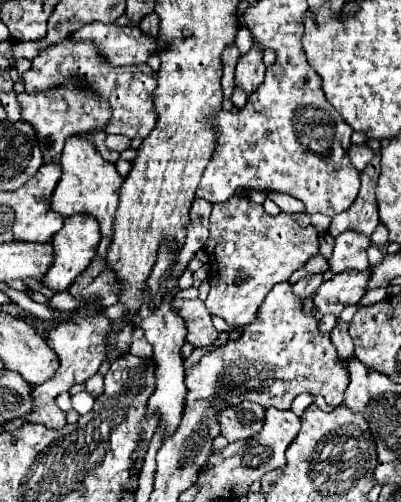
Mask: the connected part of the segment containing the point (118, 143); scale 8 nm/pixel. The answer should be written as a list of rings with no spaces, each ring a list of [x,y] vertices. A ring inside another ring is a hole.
[[[106,136],[106,146],[108,146],[110,150],[124,152],[124,150],[130,148],[130,144],[132,144],[132,140],[126,138],[126,136]]]

